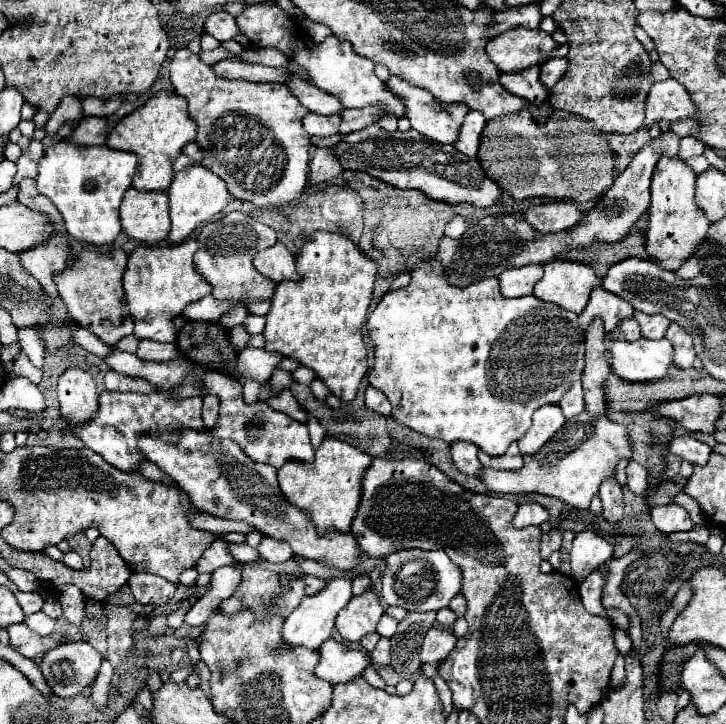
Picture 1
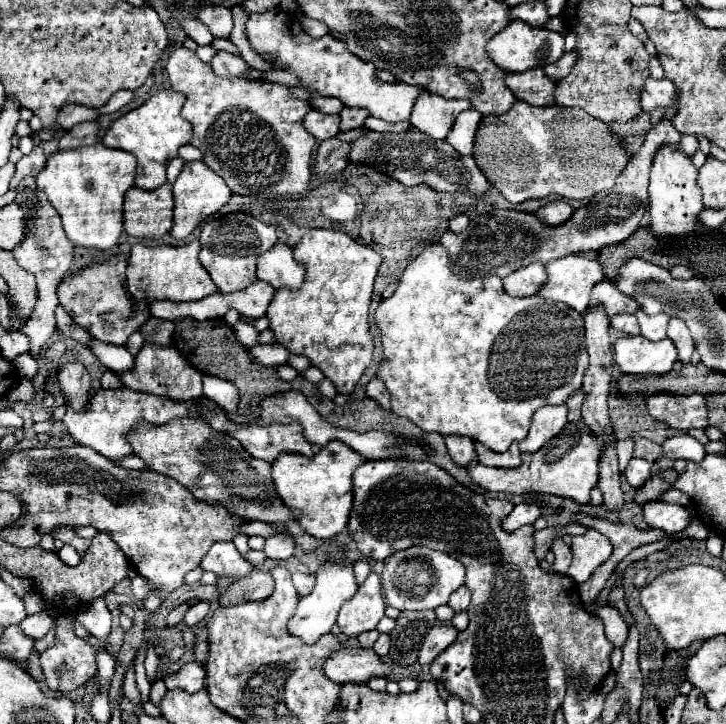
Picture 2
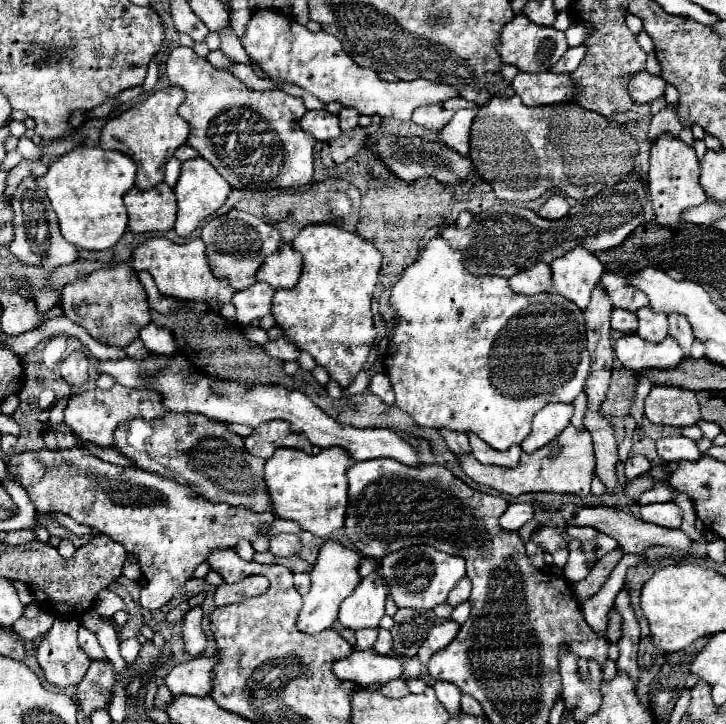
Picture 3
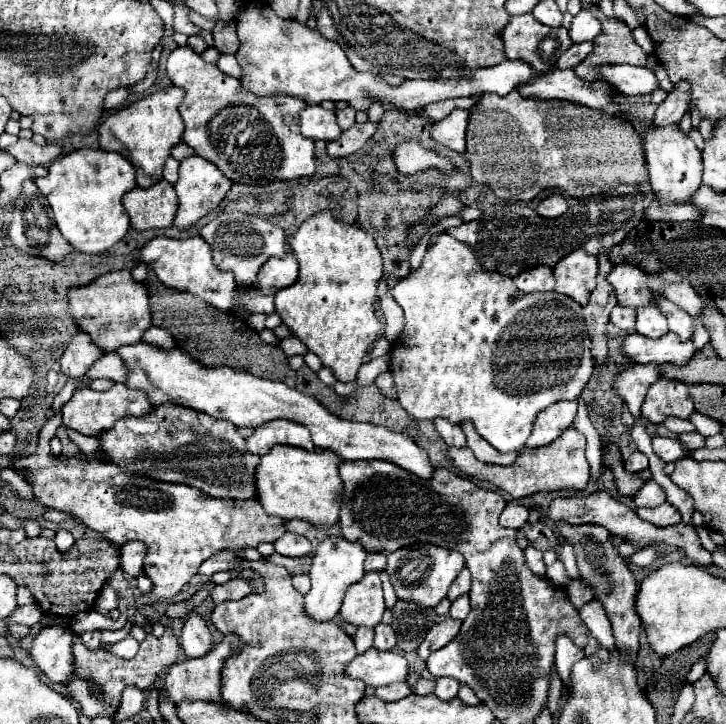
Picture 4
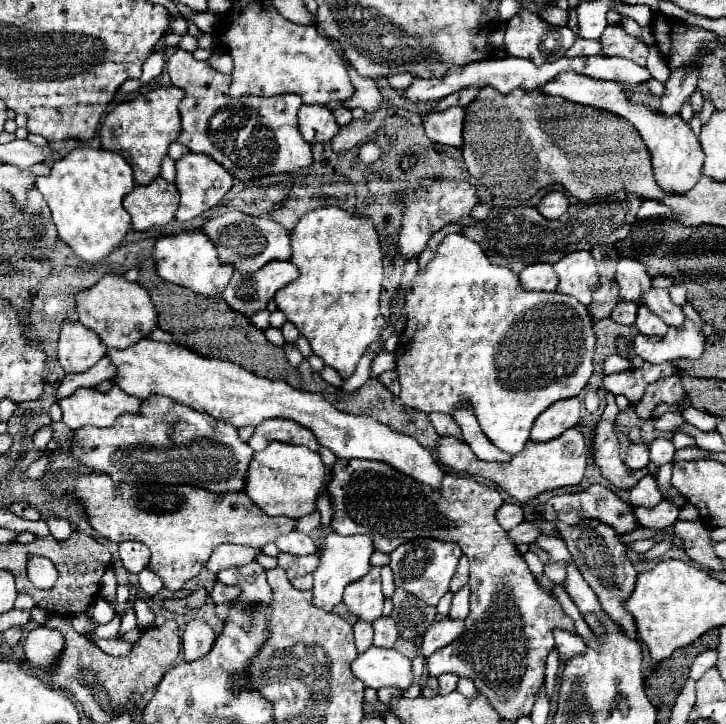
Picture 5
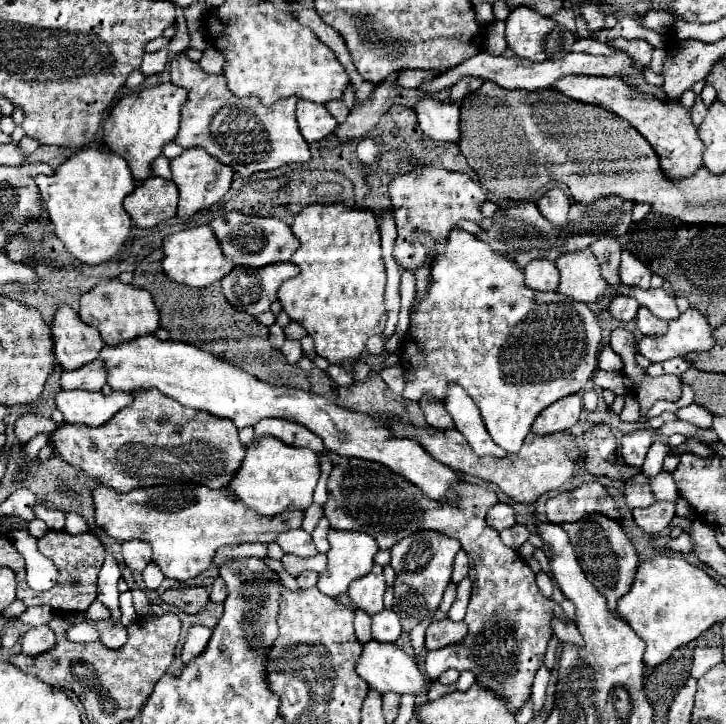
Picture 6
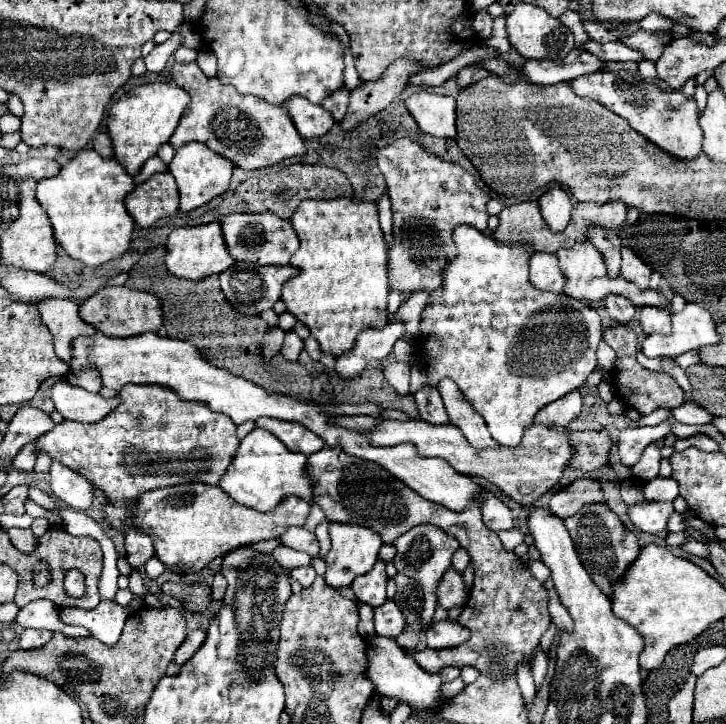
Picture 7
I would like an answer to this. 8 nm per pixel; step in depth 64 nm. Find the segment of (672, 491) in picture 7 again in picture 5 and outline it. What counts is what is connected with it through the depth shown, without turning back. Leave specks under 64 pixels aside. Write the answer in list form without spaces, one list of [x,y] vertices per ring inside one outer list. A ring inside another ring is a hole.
[[[664,464],[660,468],[660,472],[658,472],[658,480],[656,482],[658,482],[662,494],[666,494],[668,488],[670,488],[670,474],[672,474],[672,464]]]

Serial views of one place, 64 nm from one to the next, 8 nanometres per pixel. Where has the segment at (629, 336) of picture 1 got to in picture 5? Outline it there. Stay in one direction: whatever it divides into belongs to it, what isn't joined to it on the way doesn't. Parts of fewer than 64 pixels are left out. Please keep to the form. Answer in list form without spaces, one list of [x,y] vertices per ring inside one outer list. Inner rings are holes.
[[[618,302],[610,314],[610,318],[616,322],[616,324],[626,324],[626,326],[632,326],[634,320],[636,320],[636,310],[638,306],[634,302]]]

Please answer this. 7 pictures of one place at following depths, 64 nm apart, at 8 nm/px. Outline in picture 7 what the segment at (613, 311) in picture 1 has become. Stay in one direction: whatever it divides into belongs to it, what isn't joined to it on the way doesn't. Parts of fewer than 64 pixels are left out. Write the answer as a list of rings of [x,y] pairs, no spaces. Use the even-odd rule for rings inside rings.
[[[622,248],[622,270],[620,276],[628,282],[638,284],[640,288],[648,288],[652,268],[646,266],[630,248]]]

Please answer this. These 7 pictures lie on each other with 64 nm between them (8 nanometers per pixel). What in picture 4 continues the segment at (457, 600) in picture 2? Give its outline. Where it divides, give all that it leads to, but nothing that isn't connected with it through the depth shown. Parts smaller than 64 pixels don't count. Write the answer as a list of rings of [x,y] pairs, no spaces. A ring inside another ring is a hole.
[[[464,568],[464,570],[458,574],[458,578],[454,580],[454,586],[450,586],[448,600],[450,600],[450,602],[454,602],[458,596],[468,594],[468,590],[470,590],[470,572]]]

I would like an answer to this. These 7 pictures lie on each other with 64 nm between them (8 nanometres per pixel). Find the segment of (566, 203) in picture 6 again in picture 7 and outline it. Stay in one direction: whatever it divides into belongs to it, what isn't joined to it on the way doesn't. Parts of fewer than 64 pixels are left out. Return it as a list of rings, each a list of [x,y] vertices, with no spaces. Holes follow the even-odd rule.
[[[554,186],[546,194],[542,194],[538,204],[540,204],[540,212],[552,232],[562,232],[568,226],[572,202],[560,186]]]

